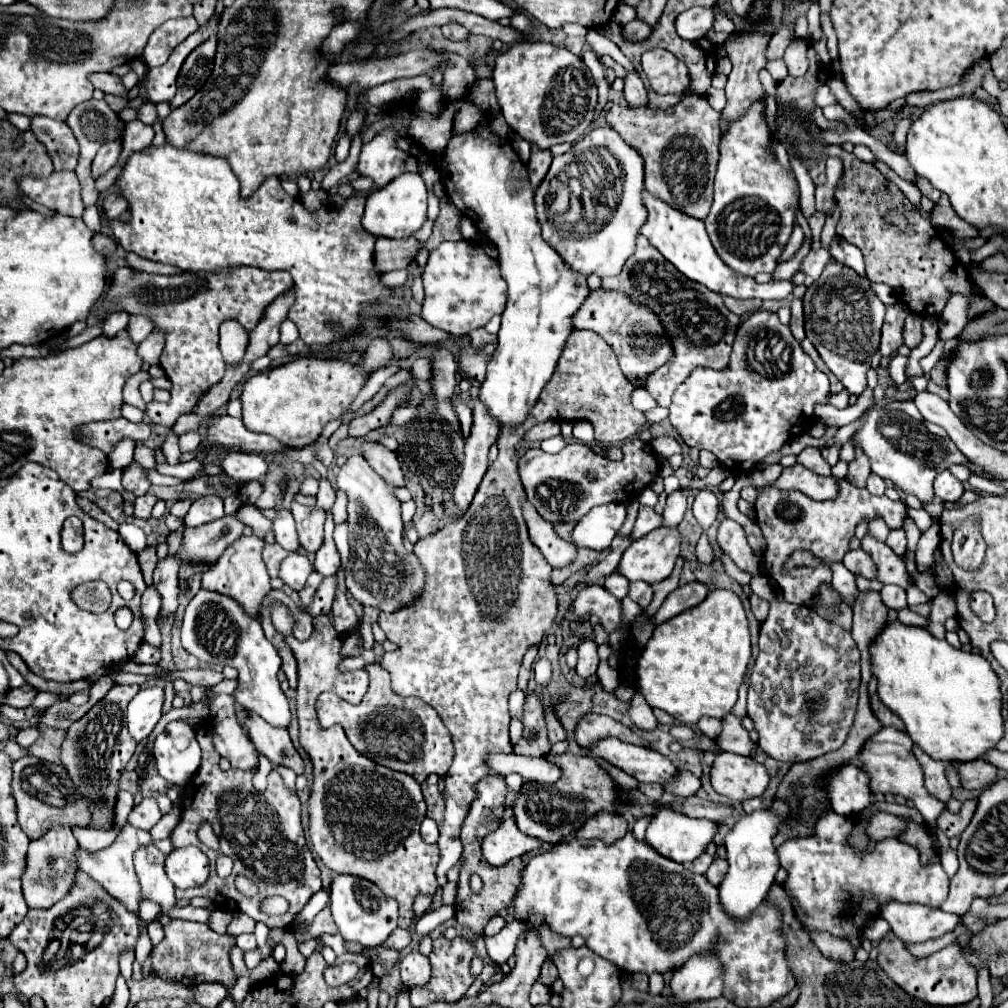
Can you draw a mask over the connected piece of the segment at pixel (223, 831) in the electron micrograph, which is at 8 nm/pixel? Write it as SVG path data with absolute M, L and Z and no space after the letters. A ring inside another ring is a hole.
M211 722L201 724L197 728L197 734L199 734L199 746L203 748L203 760L201 760L199 772L195 774L195 778L199 778L197 790L189 808L183 810L179 824L171 834L171 842L175 848L197 846L199 850L203 850L209 858L211 874L207 882L199 888L177 890L177 898L191 900L193 896L203 896L213 900L217 908L239 910L255 920L261 920L269 928L289 926L293 916L307 904L307 900L321 890L319 868L303 836L299 796L285 788L279 772L269 772L269 786L265 788L265 792L255 792L253 776L257 770L237 770L237 768L231 768L227 772L221 770L219 766L221 756L213 746L213 724ZM203 822L209 822L213 826L219 838L219 854L227 854L235 862L229 878L219 878L215 874L215 850L207 848L197 836L197 828ZM237 874L245 874L257 886L261 886L257 898L245 898L235 890L233 880ZM269 896L287 898L289 910L281 916L267 916L265 912L261 912L259 910L261 898L269 898Z

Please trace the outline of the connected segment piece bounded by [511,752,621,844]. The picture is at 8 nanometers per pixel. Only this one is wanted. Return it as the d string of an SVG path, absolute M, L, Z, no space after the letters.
M571 752L562 755L550 753L546 758L561 768L563 778L549 786L525 782L511 806L517 828L521 828L527 836L539 838L547 844L555 844L563 838L573 836L585 824L585 820L597 812L621 812L617 806L615 784L609 778L609 774L595 762L595 758L575 756Z

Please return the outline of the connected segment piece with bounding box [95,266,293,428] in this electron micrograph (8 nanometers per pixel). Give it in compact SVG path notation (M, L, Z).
M119 266L95 314L99 322L117 310L127 312L129 316L145 316L153 322L155 332L163 332L165 348L161 354L161 368L173 384L171 402L149 404L147 416L151 422L171 428L181 414L193 412L201 396L225 374L225 362L219 352L219 326L225 320L237 320L247 332L251 332L261 320L265 306L275 296L291 288L293 278L285 270L271 272L235 266L233 270L217 270L213 274L181 272L161 276L139 272L129 266Z

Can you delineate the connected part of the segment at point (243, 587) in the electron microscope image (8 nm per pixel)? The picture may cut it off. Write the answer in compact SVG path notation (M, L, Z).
M257 536L237 538L237 542L233 542L233 546L229 546L229 550L225 550L225 554L203 574L203 588L233 596L237 602L243 604L243 608L251 616L259 618L259 606L263 596L269 592L269 582L271 582L267 566L261 558L261 550L263 550L263 542Z

